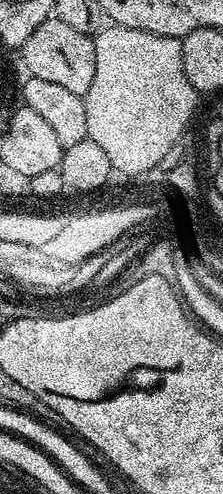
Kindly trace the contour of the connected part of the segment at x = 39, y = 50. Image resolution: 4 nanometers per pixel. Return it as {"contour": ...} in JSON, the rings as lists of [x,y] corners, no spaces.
{"contour":[[[50,17],[46,21],[42,21],[42,25],[38,25],[38,29],[34,29],[34,33],[30,33],[30,38],[25,41],[24,46],[19,48],[18,55],[24,62],[24,67],[28,70],[27,74],[31,77],[42,77],[42,81],[51,81],[64,88],[70,89],[70,93],[78,93],[85,96],[87,90],[90,89],[91,81],[94,79],[95,73],[95,45],[92,35],[83,35],[78,33],[78,29],[66,25],[66,21]]]}

